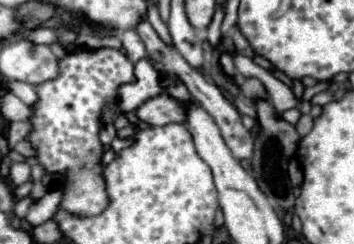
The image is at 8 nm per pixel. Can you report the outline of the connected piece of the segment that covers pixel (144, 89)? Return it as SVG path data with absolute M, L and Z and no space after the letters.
M142 58L136 64L136 82L124 84L120 88L120 110L122 112L134 112L138 110L146 100L160 96L164 88L160 88L160 72L152 68L152 64Z

